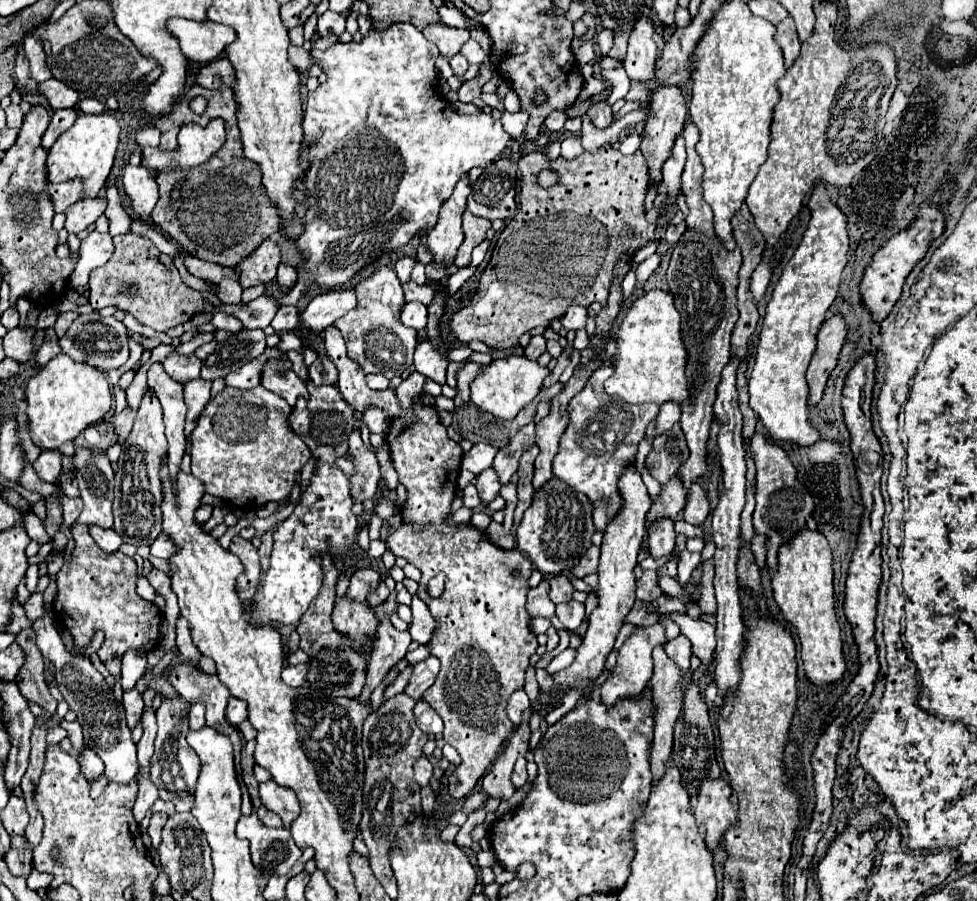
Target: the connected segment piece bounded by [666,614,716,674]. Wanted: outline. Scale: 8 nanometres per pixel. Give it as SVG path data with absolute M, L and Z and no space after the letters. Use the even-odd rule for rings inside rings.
M666 614L666 616L672 618L680 626L680 632L688 636L688 640L692 642L694 654L702 662L698 670L702 674L706 674L710 664L714 662L714 650L716 650L714 632L716 632L716 626L712 626L706 620L692 620L690 616L670 616L670 614Z

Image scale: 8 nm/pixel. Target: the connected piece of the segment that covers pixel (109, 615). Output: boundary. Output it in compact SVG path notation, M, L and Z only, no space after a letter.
M80 524L72 530L72 556L58 572L58 596L54 602L56 620L66 626L78 648L88 648L94 634L104 632L104 644L98 648L102 664L108 668L114 680L120 680L122 654L126 650L148 652L160 640L162 612L154 602L148 602L136 594L138 564L134 558L112 552L104 554L88 534L88 526Z

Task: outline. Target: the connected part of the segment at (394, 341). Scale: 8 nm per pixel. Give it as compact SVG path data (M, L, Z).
M382 266L370 278L358 282L356 296L356 308L338 318L334 326L340 328L346 340L348 356L356 360L366 374L384 374L388 380L392 380L414 364L414 350L418 346L418 332L414 328L406 328L400 320L406 300L394 268Z

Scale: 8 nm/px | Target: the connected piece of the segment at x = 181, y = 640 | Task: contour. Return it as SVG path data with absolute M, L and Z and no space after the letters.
M178 616L178 624L176 624L176 634L178 634L176 644L178 644L178 650L180 650L182 658L188 660L190 664L200 666L202 652L194 646L194 642L192 642L192 638L190 638L190 630L188 630L188 626L186 626L186 620L180 618L180 616Z

